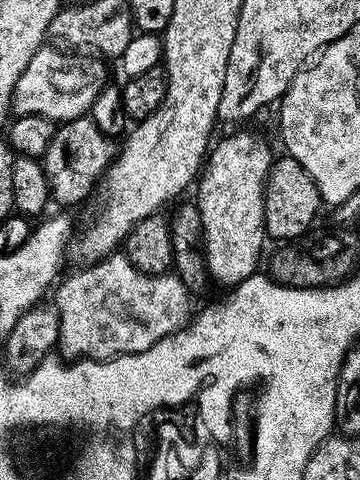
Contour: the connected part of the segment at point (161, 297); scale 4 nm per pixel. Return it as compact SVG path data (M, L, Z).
M113 253L99 263L85 266L84 271L76 271L64 284L55 288L54 306L60 315L59 350L65 351L68 357L85 359L114 359L117 355L133 355L150 349L163 339L169 329L180 329L189 322L188 295L189 288L183 283L173 282L173 287L164 287L164 275L144 275L130 265L123 253Z

